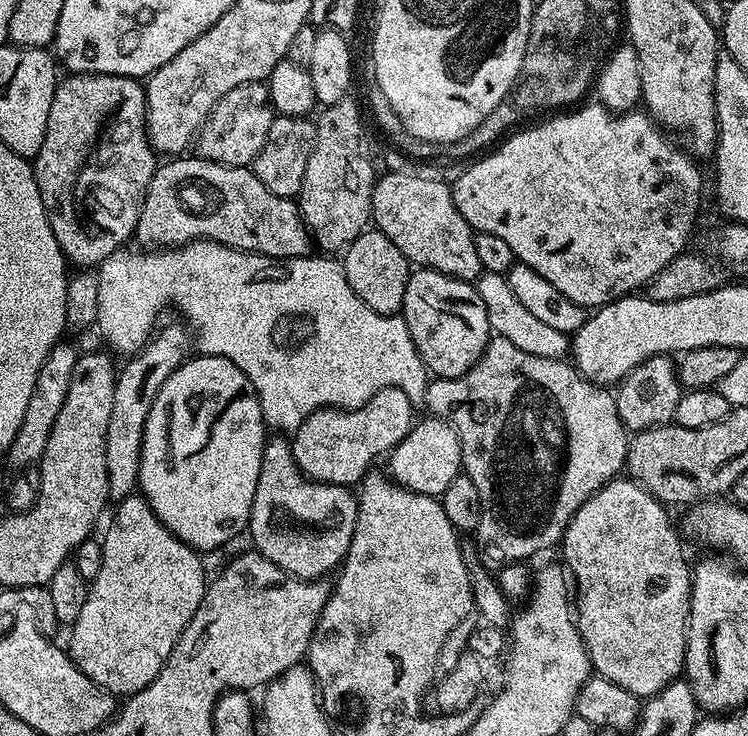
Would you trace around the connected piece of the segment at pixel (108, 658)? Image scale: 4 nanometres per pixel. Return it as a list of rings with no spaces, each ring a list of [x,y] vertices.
[[[133,494],[115,505],[116,513],[102,535],[102,570],[88,585],[88,597],[78,618],[70,626],[66,651],[72,661],[98,686],[117,698],[141,692],[170,658],[182,630],[204,601],[206,579],[201,553],[184,544],[154,514],[143,495]]]

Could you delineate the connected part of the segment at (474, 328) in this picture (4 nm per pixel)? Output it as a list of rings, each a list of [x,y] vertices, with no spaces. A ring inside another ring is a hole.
[[[417,267],[409,275],[402,315],[425,369],[441,380],[471,370],[490,339],[486,310],[475,287],[433,268]]]

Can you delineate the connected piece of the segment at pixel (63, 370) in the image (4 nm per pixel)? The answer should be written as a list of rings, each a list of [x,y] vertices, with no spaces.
[[[61,342],[54,345],[46,362],[42,362],[42,370],[38,370],[38,378],[34,382],[34,394],[30,394],[30,402],[26,405],[26,415],[22,418],[22,426],[18,426],[18,434],[8,448],[7,463],[17,464],[20,470],[39,465],[40,457],[46,450],[46,442],[50,442],[50,430],[54,430],[58,410],[62,408],[62,402],[66,400],[66,390],[70,386],[70,374],[74,374],[74,362],[77,355],[78,349],[74,345]]]

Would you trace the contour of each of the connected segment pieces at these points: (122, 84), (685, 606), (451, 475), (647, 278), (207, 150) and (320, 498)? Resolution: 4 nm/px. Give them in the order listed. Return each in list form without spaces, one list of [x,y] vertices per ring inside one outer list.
[[[78,72],[68,74],[57,83],[54,102],[50,102],[50,118],[46,118],[46,138],[42,138],[42,146],[34,158],[34,171],[38,182],[38,194],[42,194],[42,206],[46,206],[46,214],[50,218],[50,230],[54,230],[54,238],[58,238],[58,246],[62,250],[65,261],[80,270],[92,270],[102,263],[110,254],[121,251],[127,240],[133,239],[136,223],[142,210],[142,202],[146,190],[150,186],[150,178],[156,173],[158,156],[148,140],[148,97],[146,88],[137,77],[111,76],[110,74],[94,74]]]
[[[617,478],[602,485],[570,518],[562,541],[564,556],[568,559],[566,568],[574,581],[574,612],[580,625],[580,637],[584,639],[588,658],[592,662],[592,672],[606,677],[610,682],[614,682],[614,686],[622,686],[622,690],[630,690],[630,694],[641,698],[658,694],[658,690],[666,687],[671,680],[677,679],[684,670],[684,641],[688,639],[688,613],[692,611],[692,568],[690,560],[688,564],[687,558],[684,557],[680,536],[676,533],[676,528],[672,525],[667,511],[669,509],[643,485],[637,484],[631,478]]]
[[[435,418],[427,419],[421,424],[420,421],[413,423],[412,429],[405,434],[402,442],[398,442],[392,449],[390,476],[403,488],[423,496],[439,498],[446,490],[446,486],[450,486],[450,482],[454,482],[454,478],[461,475],[460,439],[451,424]]]
[[[599,102],[591,103],[585,108],[577,107],[575,110],[553,115],[548,118],[553,118],[553,120],[548,120],[545,124],[536,124],[533,128],[526,129],[525,132],[517,131],[512,134],[517,134],[517,136],[509,135],[495,150],[481,155],[479,159],[472,162],[477,162],[477,164],[469,163],[467,165],[469,168],[457,178],[456,184],[451,185],[454,202],[458,206],[462,218],[466,218],[466,222],[473,230],[486,234],[498,234],[498,238],[503,238],[510,245],[510,250],[514,250],[519,263],[530,266],[530,270],[534,270],[539,276],[546,278],[546,282],[550,282],[550,286],[554,286],[554,290],[566,294],[566,298],[570,298],[570,302],[582,306],[585,310],[602,308],[611,300],[619,300],[621,296],[627,296],[643,289],[655,278],[658,270],[662,270],[675,256],[681,255],[689,247],[688,239],[692,236],[692,227],[695,226],[696,215],[700,212],[700,191],[704,188],[704,176],[700,173],[699,166],[696,165],[699,163],[685,152],[683,147],[677,146],[675,143],[672,145],[668,141],[671,139],[665,135],[660,125],[648,115],[647,111],[629,110],[617,114]]]
[[[253,82],[234,86],[230,94],[226,94],[216,103],[212,113],[200,127],[200,133],[194,141],[195,151],[205,160],[228,164],[231,168],[251,165],[266,142],[273,115],[274,109],[268,98],[267,83]]]
[[[269,439],[262,454],[262,470],[258,474],[258,490],[254,490],[254,502],[250,510],[247,531],[252,532],[251,547],[270,562],[274,562],[281,573],[297,580],[314,580],[323,577],[327,568],[343,565],[344,557],[354,534],[356,525],[356,502],[351,487],[342,484],[321,484],[309,480],[296,467],[292,457],[292,446],[287,439]]]

